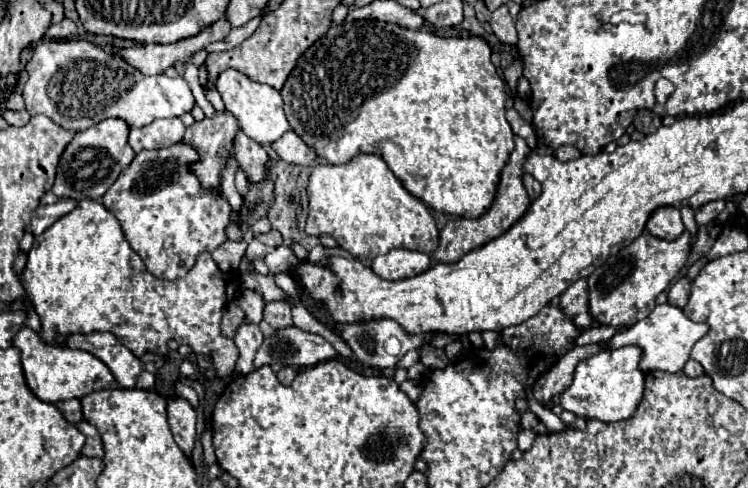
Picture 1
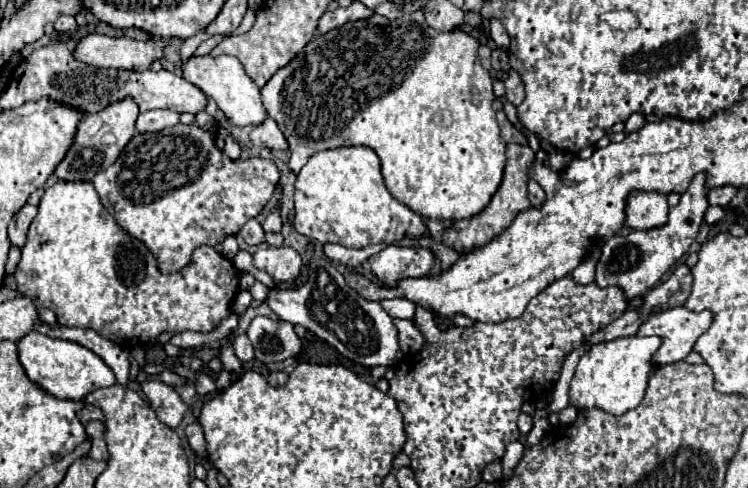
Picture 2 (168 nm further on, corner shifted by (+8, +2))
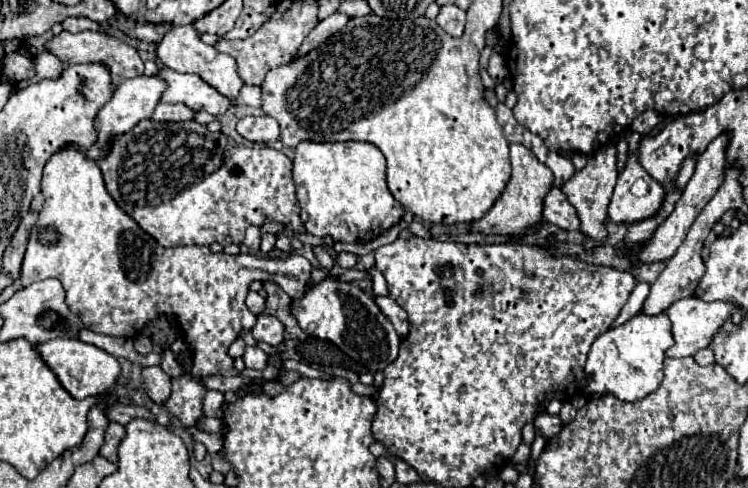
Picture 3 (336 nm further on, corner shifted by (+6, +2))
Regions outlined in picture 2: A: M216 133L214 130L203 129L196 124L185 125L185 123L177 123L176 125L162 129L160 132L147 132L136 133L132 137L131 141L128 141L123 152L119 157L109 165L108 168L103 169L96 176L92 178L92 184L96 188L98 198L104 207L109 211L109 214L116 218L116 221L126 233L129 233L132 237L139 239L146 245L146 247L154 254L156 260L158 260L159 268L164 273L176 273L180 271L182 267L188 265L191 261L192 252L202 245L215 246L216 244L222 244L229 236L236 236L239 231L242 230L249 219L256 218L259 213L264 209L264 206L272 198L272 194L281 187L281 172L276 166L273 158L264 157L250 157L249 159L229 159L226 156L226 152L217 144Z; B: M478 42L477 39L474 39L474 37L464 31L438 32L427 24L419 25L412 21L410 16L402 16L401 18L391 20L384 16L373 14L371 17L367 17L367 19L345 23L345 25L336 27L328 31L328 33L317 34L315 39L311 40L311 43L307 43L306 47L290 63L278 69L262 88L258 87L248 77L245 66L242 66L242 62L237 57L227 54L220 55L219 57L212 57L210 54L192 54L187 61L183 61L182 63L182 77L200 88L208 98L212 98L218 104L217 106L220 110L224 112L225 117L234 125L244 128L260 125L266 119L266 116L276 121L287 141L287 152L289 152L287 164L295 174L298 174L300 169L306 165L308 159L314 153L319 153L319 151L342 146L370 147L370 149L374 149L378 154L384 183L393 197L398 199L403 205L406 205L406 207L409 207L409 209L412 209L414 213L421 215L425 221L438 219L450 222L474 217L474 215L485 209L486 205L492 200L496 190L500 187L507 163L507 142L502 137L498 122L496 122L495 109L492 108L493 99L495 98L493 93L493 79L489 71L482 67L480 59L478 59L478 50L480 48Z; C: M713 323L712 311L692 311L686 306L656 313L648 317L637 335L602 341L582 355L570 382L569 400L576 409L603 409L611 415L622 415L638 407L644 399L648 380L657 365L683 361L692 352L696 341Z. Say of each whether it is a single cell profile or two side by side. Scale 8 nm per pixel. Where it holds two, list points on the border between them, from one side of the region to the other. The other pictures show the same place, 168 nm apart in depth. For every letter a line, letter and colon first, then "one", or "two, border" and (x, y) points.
A: one
B: two, border (261, 88), (259, 91), (261, 105), (267, 115)
C: two, border (637, 335), (655, 334), (660, 338), (660, 344), (652, 355), (652, 361), (655, 365)

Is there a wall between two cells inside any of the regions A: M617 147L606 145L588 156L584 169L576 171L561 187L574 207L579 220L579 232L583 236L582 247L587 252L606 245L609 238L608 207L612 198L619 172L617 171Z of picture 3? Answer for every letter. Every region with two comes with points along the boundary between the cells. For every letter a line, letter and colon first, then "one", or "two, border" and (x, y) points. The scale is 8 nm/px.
A: one

